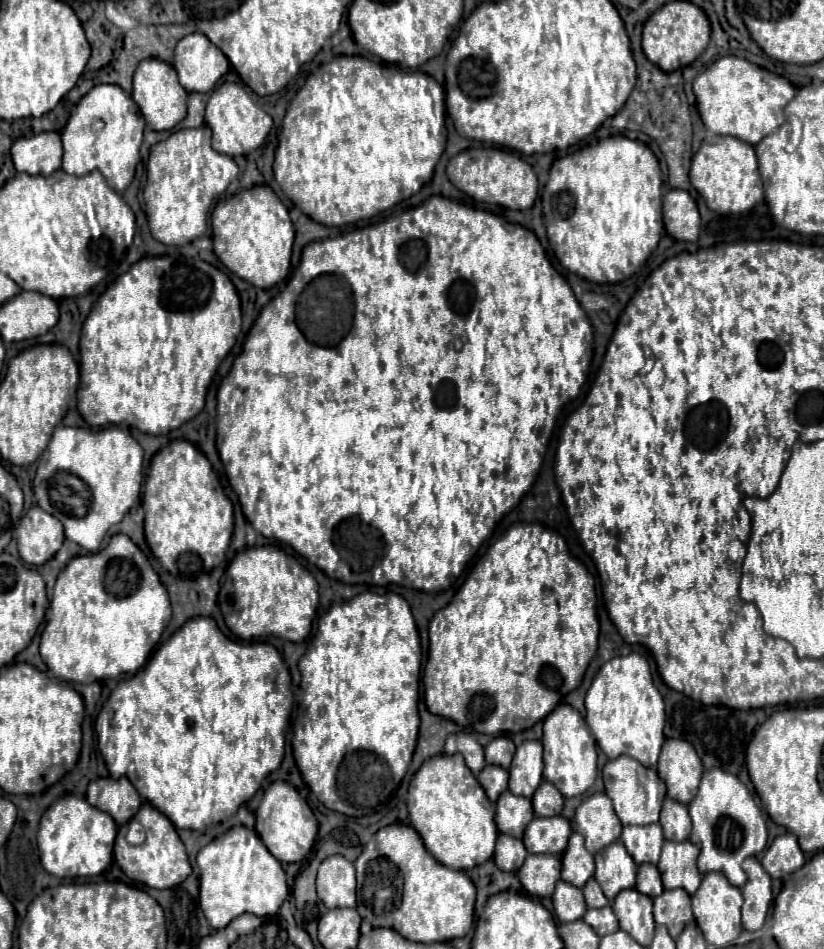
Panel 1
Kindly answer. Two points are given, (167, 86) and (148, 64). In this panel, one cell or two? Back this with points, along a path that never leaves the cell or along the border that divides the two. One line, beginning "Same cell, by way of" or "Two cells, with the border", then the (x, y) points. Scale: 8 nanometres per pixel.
Same cell, by way of (156, 76)

